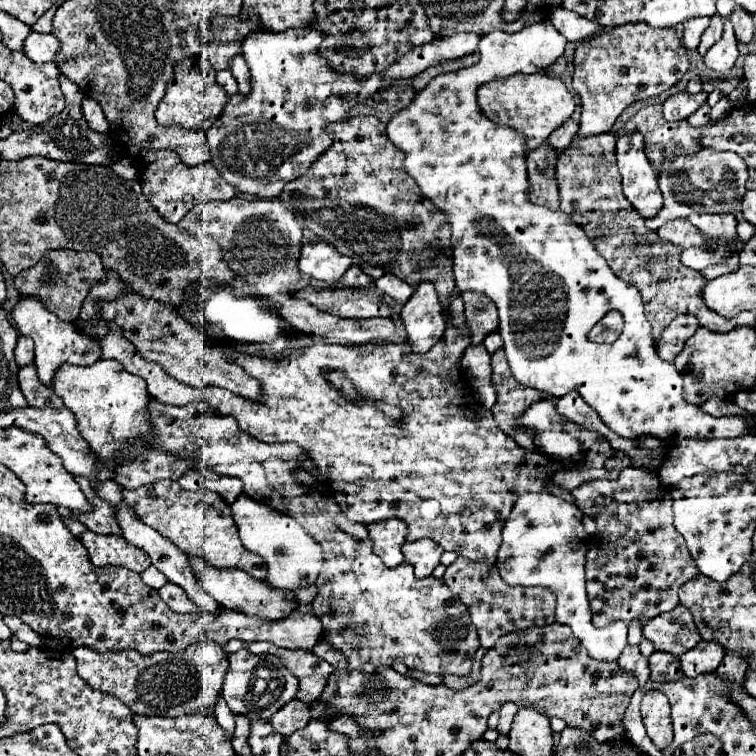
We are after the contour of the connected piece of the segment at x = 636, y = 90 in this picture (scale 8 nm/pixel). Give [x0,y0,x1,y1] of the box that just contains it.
[572,23,690,137]

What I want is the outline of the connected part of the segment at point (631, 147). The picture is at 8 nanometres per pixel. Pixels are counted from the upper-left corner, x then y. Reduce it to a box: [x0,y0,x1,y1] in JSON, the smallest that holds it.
[616,133,664,219]

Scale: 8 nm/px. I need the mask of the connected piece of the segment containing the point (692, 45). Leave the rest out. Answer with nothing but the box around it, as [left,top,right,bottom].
[682,19,710,49]

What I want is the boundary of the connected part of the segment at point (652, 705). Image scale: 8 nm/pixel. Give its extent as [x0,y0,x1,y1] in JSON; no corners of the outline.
[642,691,672,747]

